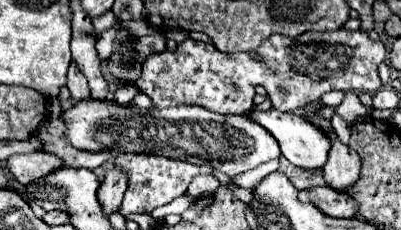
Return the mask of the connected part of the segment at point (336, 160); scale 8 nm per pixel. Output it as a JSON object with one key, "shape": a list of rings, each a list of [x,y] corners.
{"shape":[[[305,112],[303,116],[309,122],[315,122],[315,126],[321,126],[321,130],[325,130],[325,134],[329,134],[329,138],[331,138],[329,158],[323,166],[323,176],[325,176],[327,184],[335,190],[347,190],[351,184],[355,184],[359,180],[359,170],[361,170],[359,154],[337,138],[337,134],[331,126],[331,120],[325,120],[317,112]]]}

